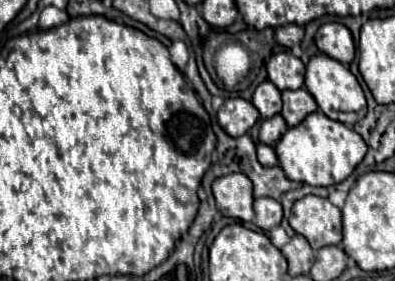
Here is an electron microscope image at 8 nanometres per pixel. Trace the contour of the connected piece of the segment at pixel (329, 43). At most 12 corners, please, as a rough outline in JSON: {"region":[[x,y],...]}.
{"region":[[341,23],[321,25],[321,53],[349,65],[355,57],[351,31]]}

